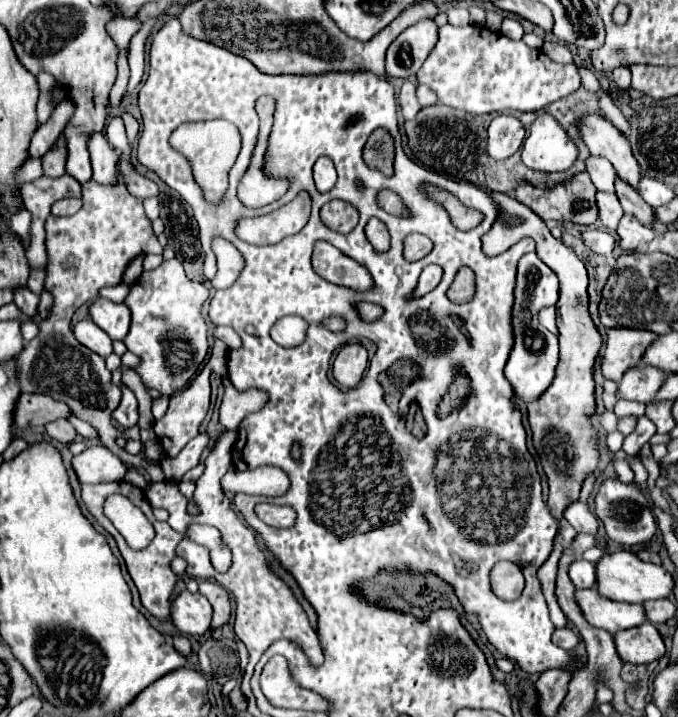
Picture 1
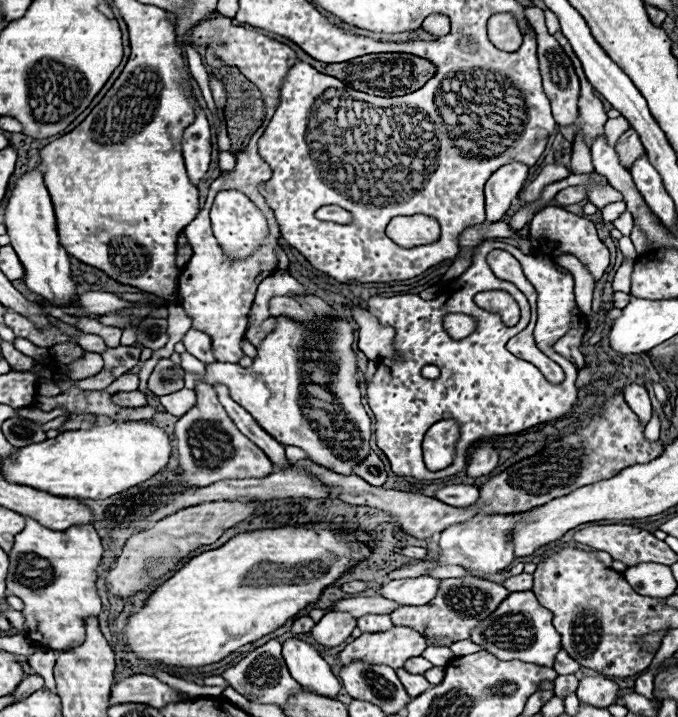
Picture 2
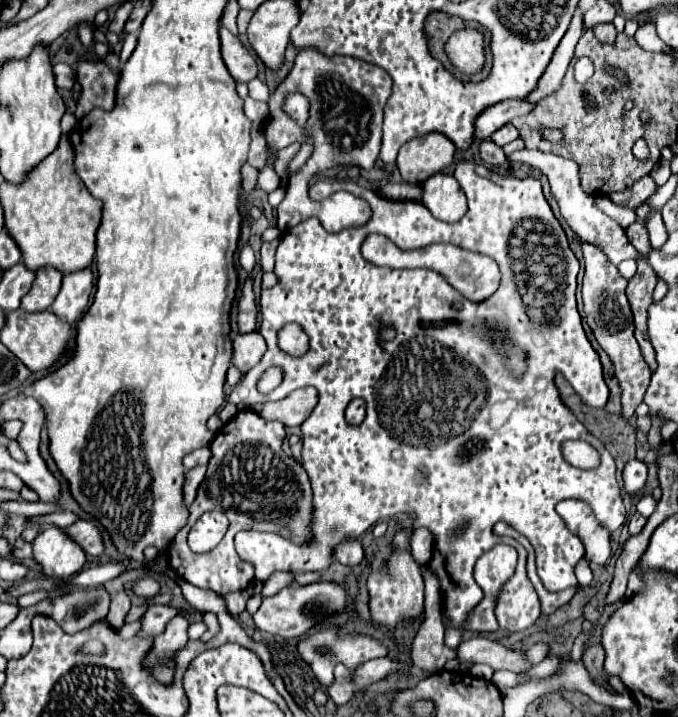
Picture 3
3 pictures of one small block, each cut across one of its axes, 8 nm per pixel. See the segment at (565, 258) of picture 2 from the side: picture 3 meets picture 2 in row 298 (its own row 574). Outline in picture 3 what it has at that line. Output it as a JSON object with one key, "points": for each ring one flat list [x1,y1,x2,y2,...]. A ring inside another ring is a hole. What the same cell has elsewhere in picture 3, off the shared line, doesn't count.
{"points":[[582,558,580,562,578,562,574,571,580,586,585,587,591,583,593,574,585,558]]}

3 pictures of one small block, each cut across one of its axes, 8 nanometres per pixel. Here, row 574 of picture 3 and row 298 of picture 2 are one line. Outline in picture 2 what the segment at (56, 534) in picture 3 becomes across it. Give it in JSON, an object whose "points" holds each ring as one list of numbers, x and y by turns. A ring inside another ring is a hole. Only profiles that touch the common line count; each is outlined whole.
{"points":[[40,170,24,172,16,180,16,184,12,188,12,196,8,198,8,204,6,204,4,224,6,224,6,230,10,236,10,244,16,250,20,262,24,264,26,286,32,292,40,294,42,298,54,300,54,304,62,306,64,312,74,314,72,300,76,298,76,284,70,280,70,260,68,260,64,246,60,244,54,206,52,206,48,190,44,186]]}

